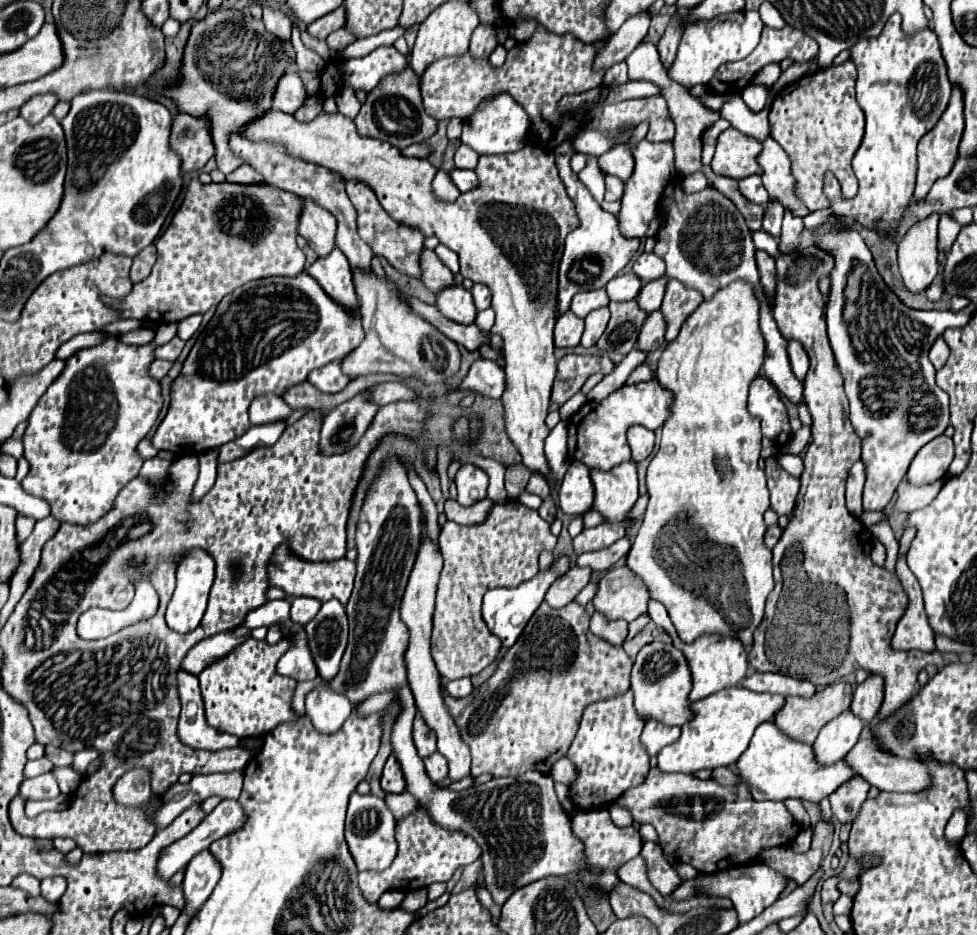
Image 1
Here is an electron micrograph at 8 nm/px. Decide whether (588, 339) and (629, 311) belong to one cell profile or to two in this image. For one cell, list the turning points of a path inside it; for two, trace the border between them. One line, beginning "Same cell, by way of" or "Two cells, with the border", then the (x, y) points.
Two cells, with the border (596, 345), (597, 341), (599, 340), (599, 337), (603, 335), (605, 329), (607, 328), (608, 322), (610, 321), (610, 309), (608, 308), (608, 306)

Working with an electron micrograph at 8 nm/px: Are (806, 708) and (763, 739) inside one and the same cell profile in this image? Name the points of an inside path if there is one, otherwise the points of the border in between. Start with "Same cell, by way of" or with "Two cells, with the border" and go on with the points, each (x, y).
Two cells, with the border (772, 722), (775, 723), (775, 725), (785, 735), (787, 735), (787, 737), (790, 737), (792, 740), (813, 746)

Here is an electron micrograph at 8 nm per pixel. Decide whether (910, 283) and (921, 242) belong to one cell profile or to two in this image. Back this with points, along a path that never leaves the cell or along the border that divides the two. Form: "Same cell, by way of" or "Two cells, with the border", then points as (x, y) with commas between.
Same cell, by way of (912, 283)

